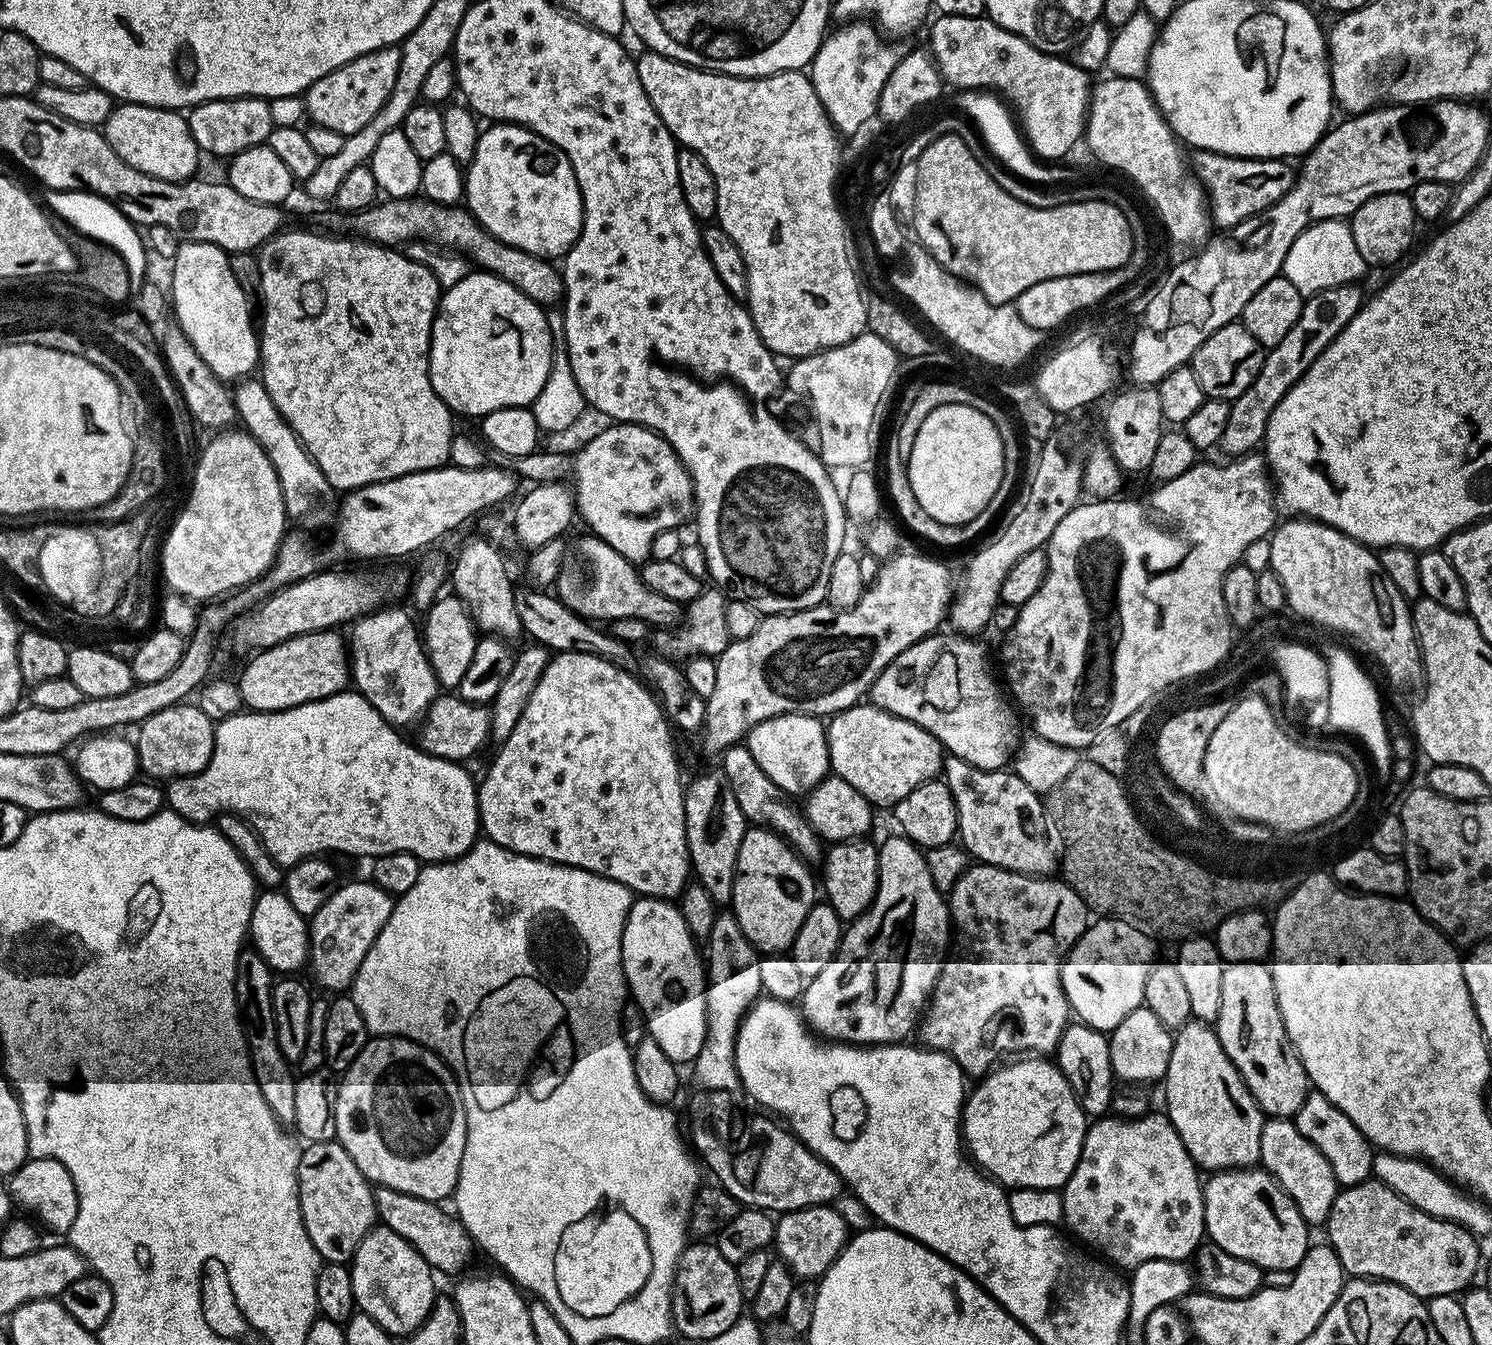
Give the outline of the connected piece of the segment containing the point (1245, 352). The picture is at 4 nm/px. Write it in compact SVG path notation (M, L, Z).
M1233 322L1214 330L1198 350L1194 350L1190 367L1194 378L1198 378L1198 386L1202 386L1205 397L1209 400L1234 401L1258 378L1258 370L1262 370L1262 362L1266 355L1263 344L1246 330L1243 323Z

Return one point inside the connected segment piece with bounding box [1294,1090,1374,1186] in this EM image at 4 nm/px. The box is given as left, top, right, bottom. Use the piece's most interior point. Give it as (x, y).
(1350, 1155)

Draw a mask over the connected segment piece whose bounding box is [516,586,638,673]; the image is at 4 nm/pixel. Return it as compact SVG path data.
M535 587L520 588L516 593L516 609L520 619L521 629L532 635L531 639L542 647L557 652L573 652L574 654L590 654L603 660L609 660L626 672L635 673L638 668L636 656L631 647L615 639L607 631L599 632L595 623L589 622L577 612L567 608L555 594L549 594L544 590L537 590Z

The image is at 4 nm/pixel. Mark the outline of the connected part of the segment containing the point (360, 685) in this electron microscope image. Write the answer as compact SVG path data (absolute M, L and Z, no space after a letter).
M381 607L379 610L361 616L351 625L352 637L346 640L346 647L350 653L350 680L355 691L366 697L370 706L386 718L386 722L393 726L412 724L423 720L424 711L436 701L441 691L440 683L436 681L434 670L428 661L428 653L424 650L421 633L412 625L412 620L400 608Z

